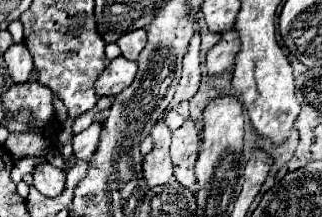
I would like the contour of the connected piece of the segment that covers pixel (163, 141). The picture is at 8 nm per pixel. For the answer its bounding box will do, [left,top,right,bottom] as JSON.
[143,124,173,188]

